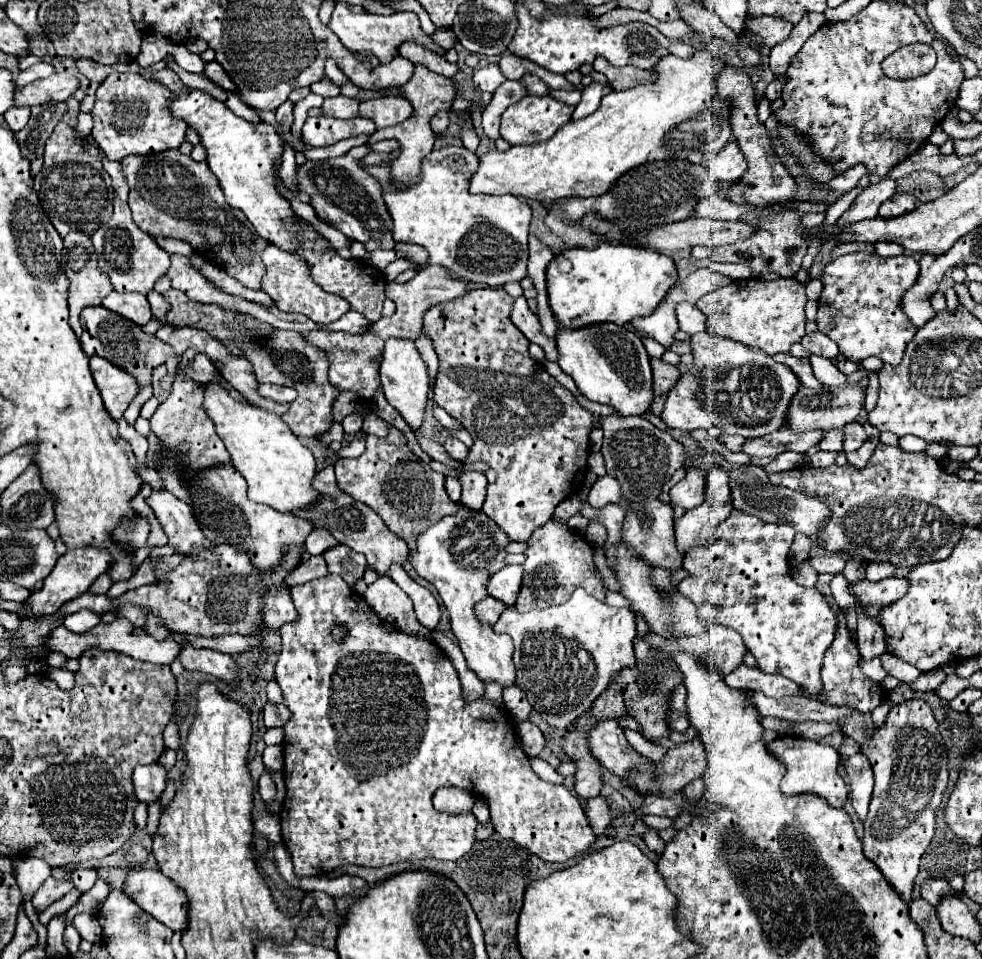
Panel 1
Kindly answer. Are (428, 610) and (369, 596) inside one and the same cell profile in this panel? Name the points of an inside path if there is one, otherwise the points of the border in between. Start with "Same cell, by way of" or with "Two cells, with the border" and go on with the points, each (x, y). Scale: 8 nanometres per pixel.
Two cells, with the border (413, 603), (414, 612), (416, 618), (419, 620), (419, 623), (427, 627), (428, 630), (431, 630)

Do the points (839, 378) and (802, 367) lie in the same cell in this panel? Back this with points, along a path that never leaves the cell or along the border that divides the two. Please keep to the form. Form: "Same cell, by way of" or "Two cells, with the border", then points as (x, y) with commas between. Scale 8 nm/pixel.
Two cells, with the border (809, 358), (809, 361), (811, 362), (811, 367), (813, 368), (813, 373), (815, 374), (815, 377), (821, 383), (823, 383), (823, 386)

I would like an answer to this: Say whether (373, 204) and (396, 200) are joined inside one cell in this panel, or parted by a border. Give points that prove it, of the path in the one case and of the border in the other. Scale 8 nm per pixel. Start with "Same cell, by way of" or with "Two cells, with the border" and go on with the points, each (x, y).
Two cells, with the border (382, 186), (383, 201), (385, 201), (386, 203), (387, 209), (389, 210), (389, 215), (391, 216), (393, 222), (392, 236), (396, 242)

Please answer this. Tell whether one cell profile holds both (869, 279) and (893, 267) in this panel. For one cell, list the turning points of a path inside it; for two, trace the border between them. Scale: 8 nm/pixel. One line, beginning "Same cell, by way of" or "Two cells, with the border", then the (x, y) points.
Same cell, by way of (880, 272)

